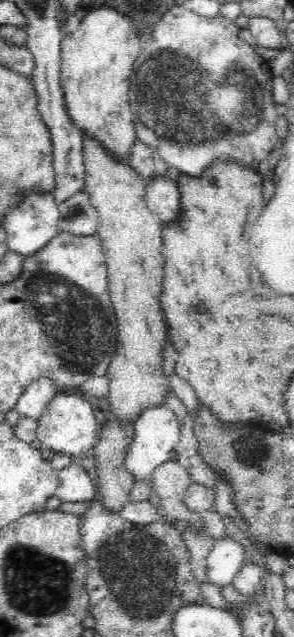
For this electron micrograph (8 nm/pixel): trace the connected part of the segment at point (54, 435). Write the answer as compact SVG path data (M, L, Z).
M57 394L49 405L42 411L37 420L37 436L41 446L58 450L67 456L81 458L92 451L97 441L96 429L99 427L94 408L85 400L84 396Z

